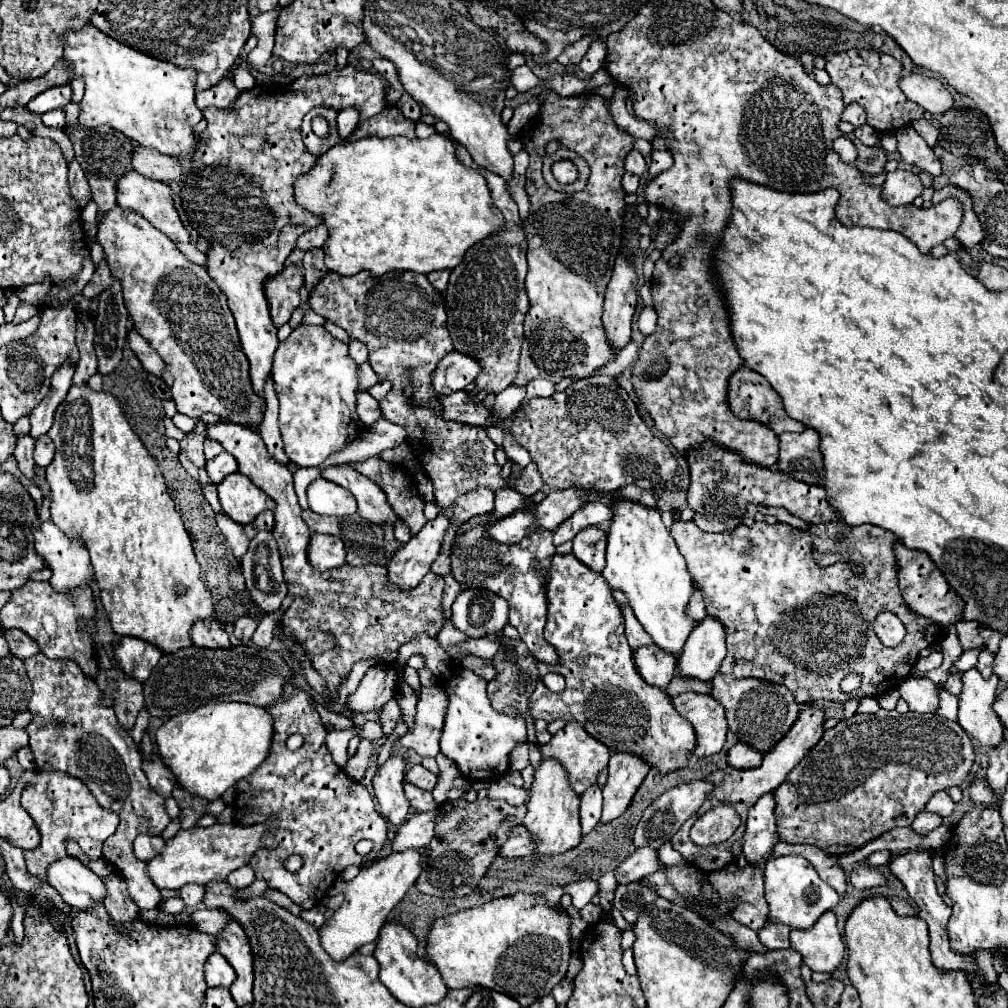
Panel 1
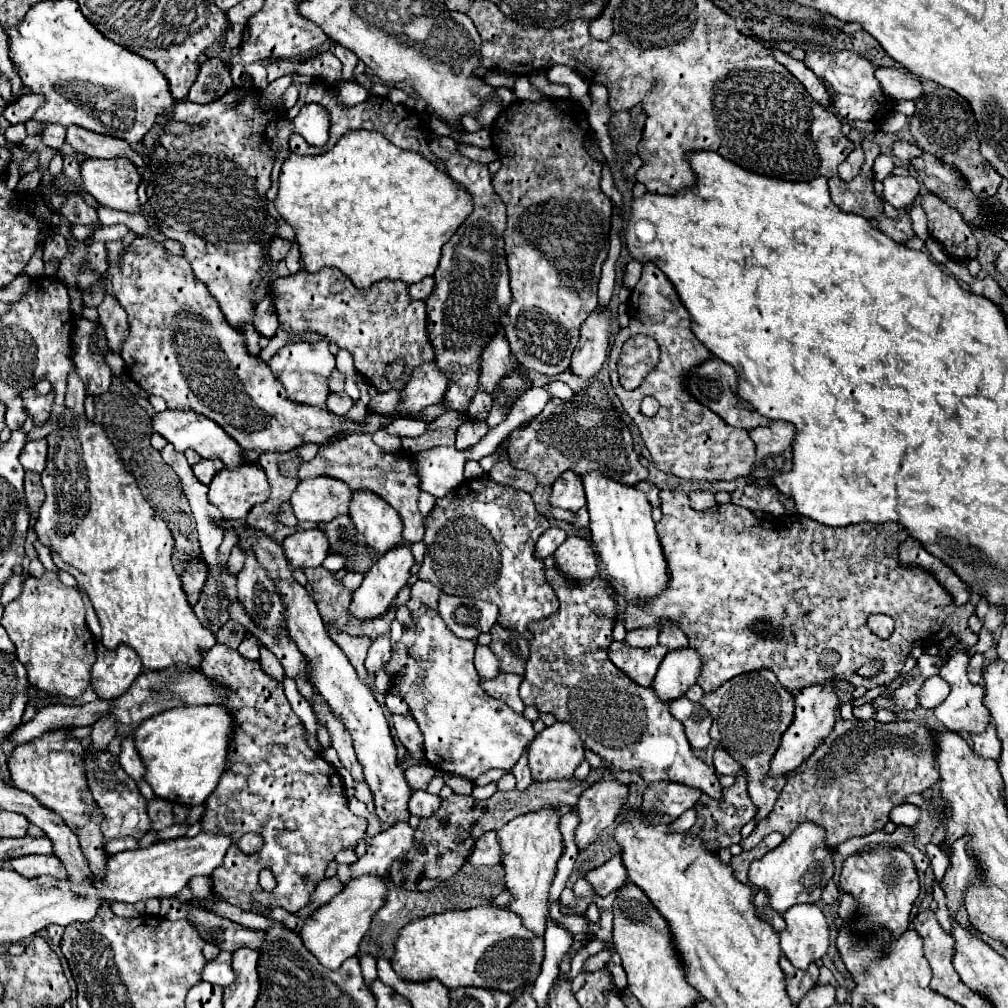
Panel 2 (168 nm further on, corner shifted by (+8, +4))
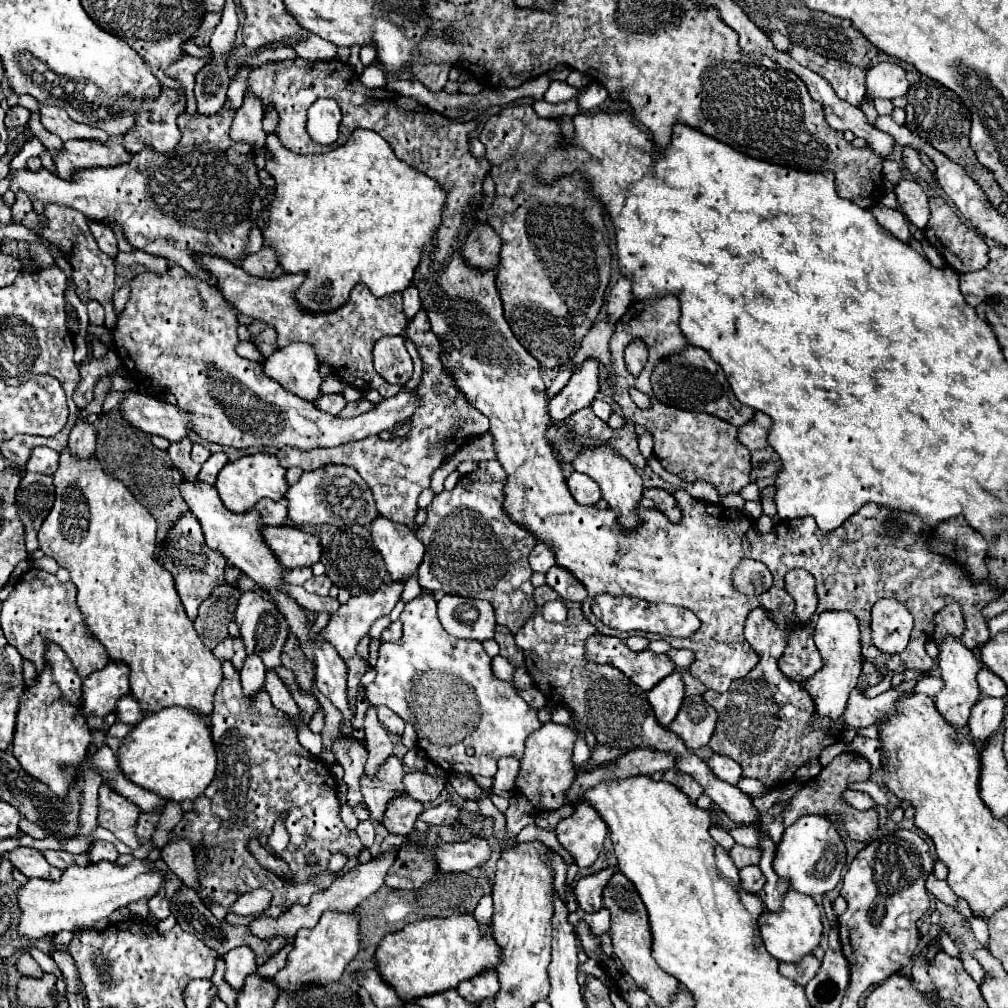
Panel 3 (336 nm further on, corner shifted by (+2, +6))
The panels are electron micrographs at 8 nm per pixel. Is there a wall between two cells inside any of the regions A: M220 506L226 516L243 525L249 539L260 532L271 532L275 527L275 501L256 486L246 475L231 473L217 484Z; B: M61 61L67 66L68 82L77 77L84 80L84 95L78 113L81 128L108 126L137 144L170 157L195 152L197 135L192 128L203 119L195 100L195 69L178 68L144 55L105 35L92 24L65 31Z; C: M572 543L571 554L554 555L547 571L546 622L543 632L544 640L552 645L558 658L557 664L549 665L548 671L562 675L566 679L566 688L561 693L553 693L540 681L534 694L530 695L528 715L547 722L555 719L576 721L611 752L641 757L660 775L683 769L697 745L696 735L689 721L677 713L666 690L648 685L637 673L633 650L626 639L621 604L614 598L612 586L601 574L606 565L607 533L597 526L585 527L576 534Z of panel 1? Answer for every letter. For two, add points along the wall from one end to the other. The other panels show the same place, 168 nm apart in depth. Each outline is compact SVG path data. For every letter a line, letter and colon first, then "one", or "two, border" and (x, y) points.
A: two, border (272, 510), (264, 510), (243, 525)
B: one
C: two, border (571, 554), (589, 568), (600, 573)

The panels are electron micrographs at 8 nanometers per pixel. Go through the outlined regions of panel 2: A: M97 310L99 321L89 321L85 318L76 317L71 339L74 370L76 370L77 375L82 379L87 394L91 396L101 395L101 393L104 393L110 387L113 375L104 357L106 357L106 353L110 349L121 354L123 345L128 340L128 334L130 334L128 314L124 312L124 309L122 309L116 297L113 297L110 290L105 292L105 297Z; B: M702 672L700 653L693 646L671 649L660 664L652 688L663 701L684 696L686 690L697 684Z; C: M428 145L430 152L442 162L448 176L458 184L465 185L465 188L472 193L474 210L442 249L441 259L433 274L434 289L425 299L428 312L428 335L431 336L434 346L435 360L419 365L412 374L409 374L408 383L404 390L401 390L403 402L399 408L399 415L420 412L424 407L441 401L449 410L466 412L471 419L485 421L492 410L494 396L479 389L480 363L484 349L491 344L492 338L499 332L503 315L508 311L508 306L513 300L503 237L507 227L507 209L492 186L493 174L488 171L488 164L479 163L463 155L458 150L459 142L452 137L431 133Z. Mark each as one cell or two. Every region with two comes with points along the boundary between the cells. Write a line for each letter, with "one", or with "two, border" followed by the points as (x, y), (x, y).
A: two, border (99, 320), (105, 330), (105, 337), (110, 348)
B: one
C: two, border (435, 360), (435, 363), (446, 374), (448, 379), (447, 389), (443, 393), (443, 401)

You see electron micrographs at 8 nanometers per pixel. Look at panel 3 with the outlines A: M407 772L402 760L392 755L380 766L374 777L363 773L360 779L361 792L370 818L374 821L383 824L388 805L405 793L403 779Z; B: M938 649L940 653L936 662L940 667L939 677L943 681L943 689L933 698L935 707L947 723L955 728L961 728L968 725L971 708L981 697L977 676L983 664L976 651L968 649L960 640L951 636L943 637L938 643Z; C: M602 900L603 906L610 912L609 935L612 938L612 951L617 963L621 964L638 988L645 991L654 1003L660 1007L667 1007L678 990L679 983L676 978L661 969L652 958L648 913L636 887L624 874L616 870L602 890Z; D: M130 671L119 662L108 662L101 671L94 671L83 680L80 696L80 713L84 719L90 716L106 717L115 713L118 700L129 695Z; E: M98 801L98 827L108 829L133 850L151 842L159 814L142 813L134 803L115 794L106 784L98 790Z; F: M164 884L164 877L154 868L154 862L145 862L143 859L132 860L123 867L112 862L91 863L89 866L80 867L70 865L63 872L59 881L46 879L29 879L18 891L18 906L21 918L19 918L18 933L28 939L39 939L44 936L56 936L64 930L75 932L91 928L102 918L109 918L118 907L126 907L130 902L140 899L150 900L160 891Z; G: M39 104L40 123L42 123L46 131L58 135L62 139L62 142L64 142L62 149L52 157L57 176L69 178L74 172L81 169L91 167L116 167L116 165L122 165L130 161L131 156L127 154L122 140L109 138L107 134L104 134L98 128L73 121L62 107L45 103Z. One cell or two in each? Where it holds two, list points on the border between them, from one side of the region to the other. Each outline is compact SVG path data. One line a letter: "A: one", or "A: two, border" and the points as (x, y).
A: one
B: one
C: one
D: one
E: two, border (140, 811), (134, 829), (140, 844)
F: one
G: two, border (108, 137), (105, 139), (74, 138), (64, 142)

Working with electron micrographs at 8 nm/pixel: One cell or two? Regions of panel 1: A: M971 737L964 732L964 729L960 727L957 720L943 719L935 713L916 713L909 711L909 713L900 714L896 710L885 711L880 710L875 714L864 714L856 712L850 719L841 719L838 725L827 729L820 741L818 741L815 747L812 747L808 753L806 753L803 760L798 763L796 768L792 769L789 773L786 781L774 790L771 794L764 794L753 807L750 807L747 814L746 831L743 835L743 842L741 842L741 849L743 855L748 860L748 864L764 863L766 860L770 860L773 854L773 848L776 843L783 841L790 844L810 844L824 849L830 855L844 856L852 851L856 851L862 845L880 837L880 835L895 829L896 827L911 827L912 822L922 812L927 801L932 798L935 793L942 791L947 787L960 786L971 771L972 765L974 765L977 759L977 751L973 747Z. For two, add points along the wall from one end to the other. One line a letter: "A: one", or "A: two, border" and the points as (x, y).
A: two, border (773, 793), (775, 800), (773, 814), (779, 840)

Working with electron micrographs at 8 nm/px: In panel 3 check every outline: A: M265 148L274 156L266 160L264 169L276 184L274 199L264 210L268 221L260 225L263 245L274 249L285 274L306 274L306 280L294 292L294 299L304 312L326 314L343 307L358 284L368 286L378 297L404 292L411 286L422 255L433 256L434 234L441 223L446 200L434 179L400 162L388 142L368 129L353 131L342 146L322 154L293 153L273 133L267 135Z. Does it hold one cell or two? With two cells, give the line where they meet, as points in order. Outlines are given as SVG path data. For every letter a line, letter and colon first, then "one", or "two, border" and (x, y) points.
A: one

